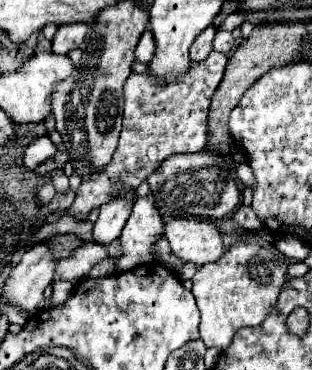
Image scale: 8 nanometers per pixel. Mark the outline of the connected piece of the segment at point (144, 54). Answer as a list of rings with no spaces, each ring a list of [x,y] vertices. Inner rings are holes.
[[[146,29],[146,31],[142,33],[142,37],[140,37],[138,47],[136,47],[136,59],[138,59],[140,63],[146,63],[146,65],[148,65],[148,59],[152,59],[152,51],[156,51],[156,43],[154,43],[154,39],[152,39],[152,31]]]

